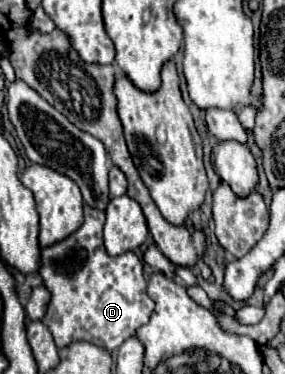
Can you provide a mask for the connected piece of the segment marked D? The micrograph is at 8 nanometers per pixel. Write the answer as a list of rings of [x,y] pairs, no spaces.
[[[84,206],[84,224],[62,242],[42,248],[38,274],[50,292],[48,314],[42,322],[52,332],[58,348],[86,340],[114,352],[124,340],[134,336],[154,312],[154,302],[146,294],[140,258],[134,252],[110,256],[102,242],[102,226],[104,212]]]

